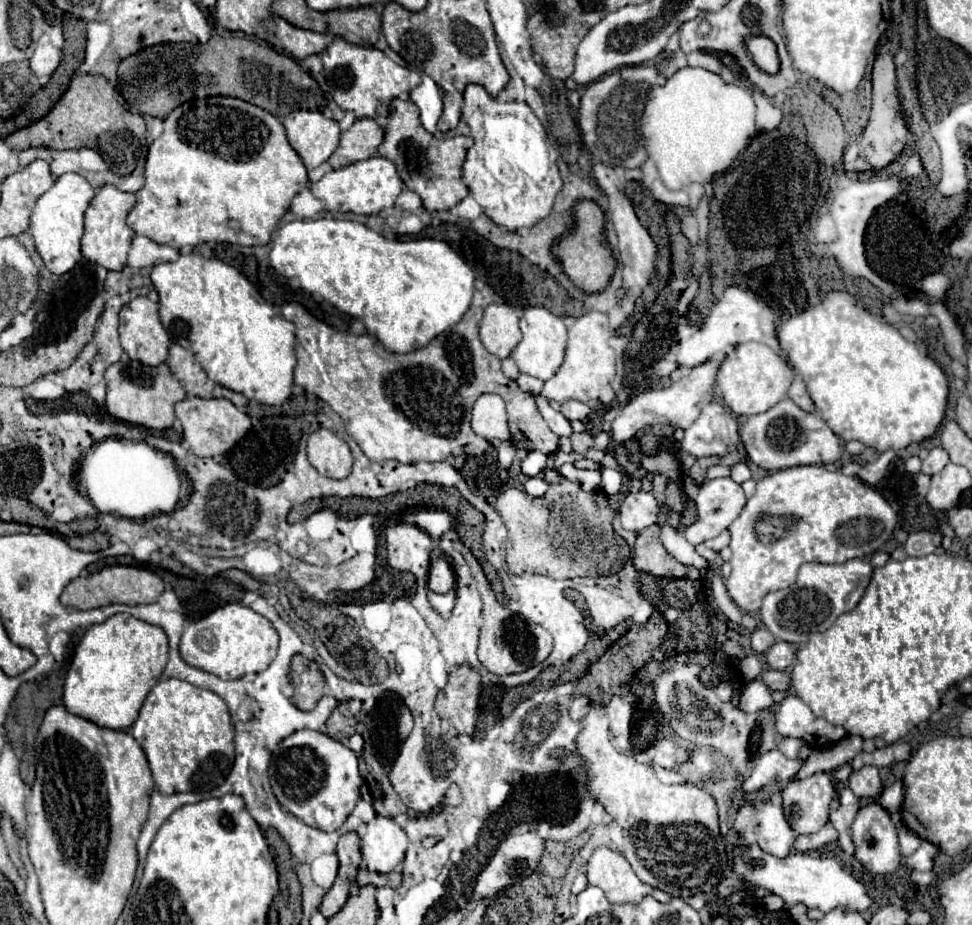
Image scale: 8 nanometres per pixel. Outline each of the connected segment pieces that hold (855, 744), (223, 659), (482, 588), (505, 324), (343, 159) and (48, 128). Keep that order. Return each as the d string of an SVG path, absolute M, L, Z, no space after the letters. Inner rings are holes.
M849 735L841 741L837 741L835 745L813 749L795 779L805 779L805 777L809 777L813 773L821 773L821 771L833 771L839 765L851 761L861 749L863 749L863 739L859 735Z
M229 603L191 623L181 635L179 651L187 665L213 673L221 679L239 679L247 673L267 669L277 655L277 641L277 631L263 615L255 613L251 607L243 607L241 603Z
M453 539L453 547L465 557L467 565L471 567L471 573L479 585L479 594L483 603L483 625L481 625L481 635L479 635L479 649L477 649L477 657L481 661L481 665L495 675L507 675L507 673L519 673L519 671L527 671L531 667L535 667L537 663L543 663L553 647L553 637L535 623L525 621L523 617L519 617L517 613L509 611L505 605L501 605L495 599L495 593L489 587L489 581L483 575L481 565L477 563L477 559L473 557L473 553L459 541Z
M489 305L483 313L483 321L479 327L481 341L485 349L499 359L511 355L515 345L521 341L519 317L509 305Z
M357 119L349 131L341 133L341 143L329 157L329 165L333 169L339 169L355 161L369 159L377 155L377 147L381 145L381 141L383 129L375 123L375 119Z
M75 75L67 93L55 103L55 107L37 123L11 133L5 143L13 151L23 151L29 147L49 147L49 149L81 149L89 147L101 153L109 163L109 169L117 175L129 175L145 163L147 141L145 141L145 119L127 111L115 99L115 87L97 75ZM139 147L139 149L137 149ZM135 155L143 155L135 159Z

